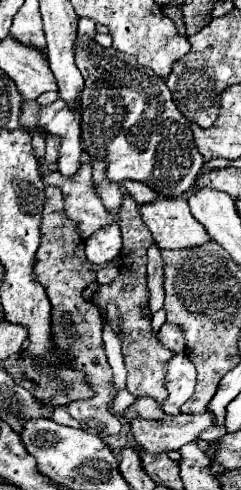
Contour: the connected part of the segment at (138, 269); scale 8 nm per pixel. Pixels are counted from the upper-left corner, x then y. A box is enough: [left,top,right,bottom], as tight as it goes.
[92,192,172,404]

